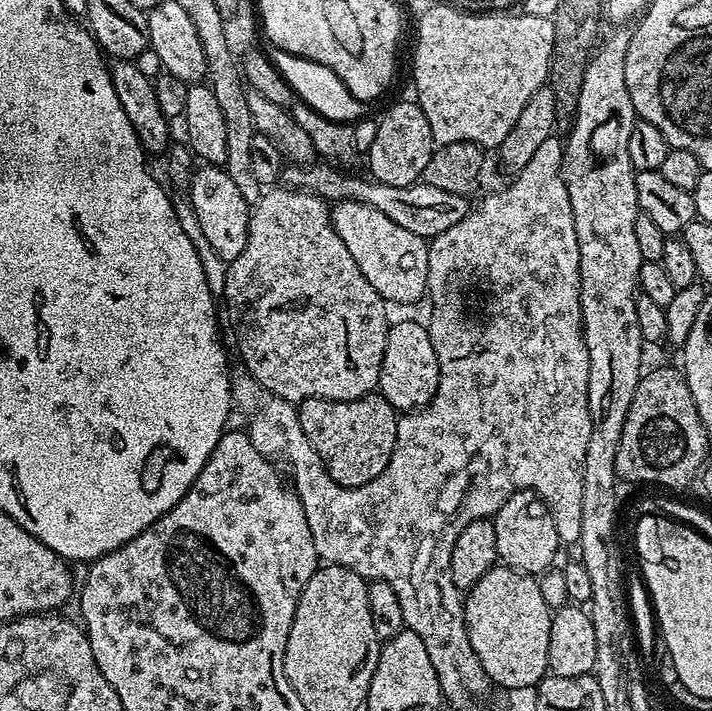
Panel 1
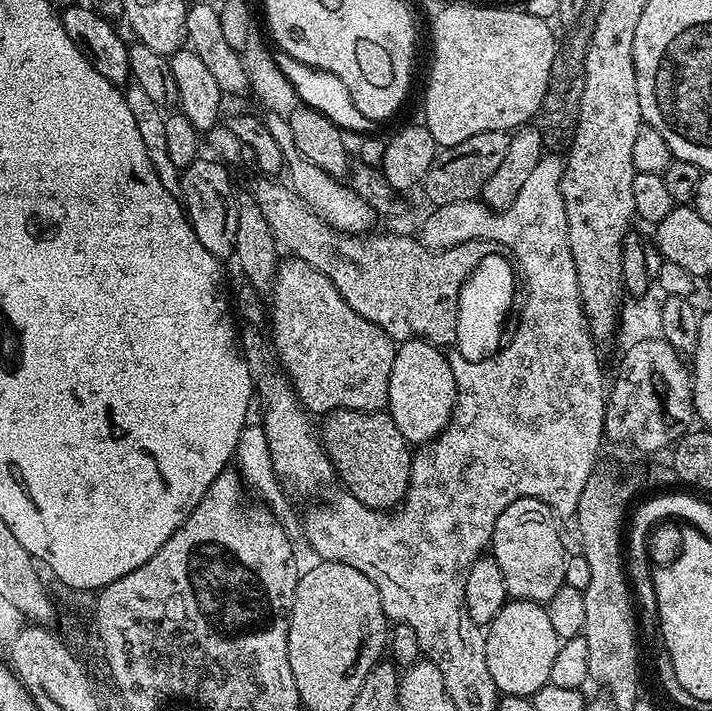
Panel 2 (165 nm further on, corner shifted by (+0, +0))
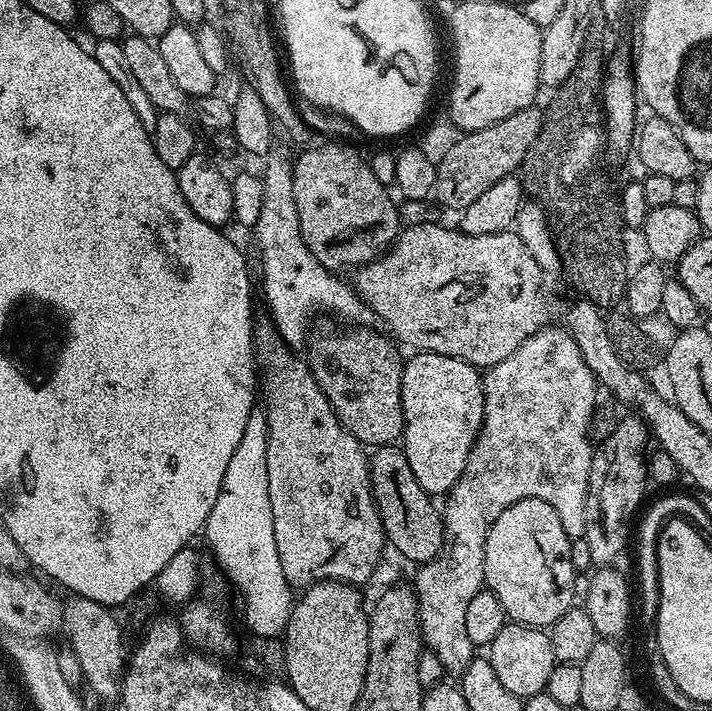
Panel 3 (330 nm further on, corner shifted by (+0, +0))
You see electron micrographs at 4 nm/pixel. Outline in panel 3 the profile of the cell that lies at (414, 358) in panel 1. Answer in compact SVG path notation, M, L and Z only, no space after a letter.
M412 354L404 360L402 410L402 451L410 462L410 470L424 492L433 498L443 497L462 478L470 450L480 435L484 421L481 369L446 354Z

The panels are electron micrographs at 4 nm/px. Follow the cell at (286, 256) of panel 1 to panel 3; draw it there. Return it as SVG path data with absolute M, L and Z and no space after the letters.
M371 327L349 329L349 332L328 332L325 336L313 335L307 345L308 369L314 374L322 394L326 394L341 426L354 434L356 440L365 446L395 445L404 435L401 349L391 339L388 341L371 332Z

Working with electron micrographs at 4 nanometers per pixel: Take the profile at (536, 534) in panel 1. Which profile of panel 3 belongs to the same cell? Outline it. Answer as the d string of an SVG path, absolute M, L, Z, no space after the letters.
M538 498L519 500L498 514L498 522L494 522L494 526L490 526L490 534L486 534L484 583L487 591L502 602L504 615L511 623L547 629L555 620L562 618L568 608L573 607L572 583L578 579L578 573L570 562L571 549L572 545L554 506Z

